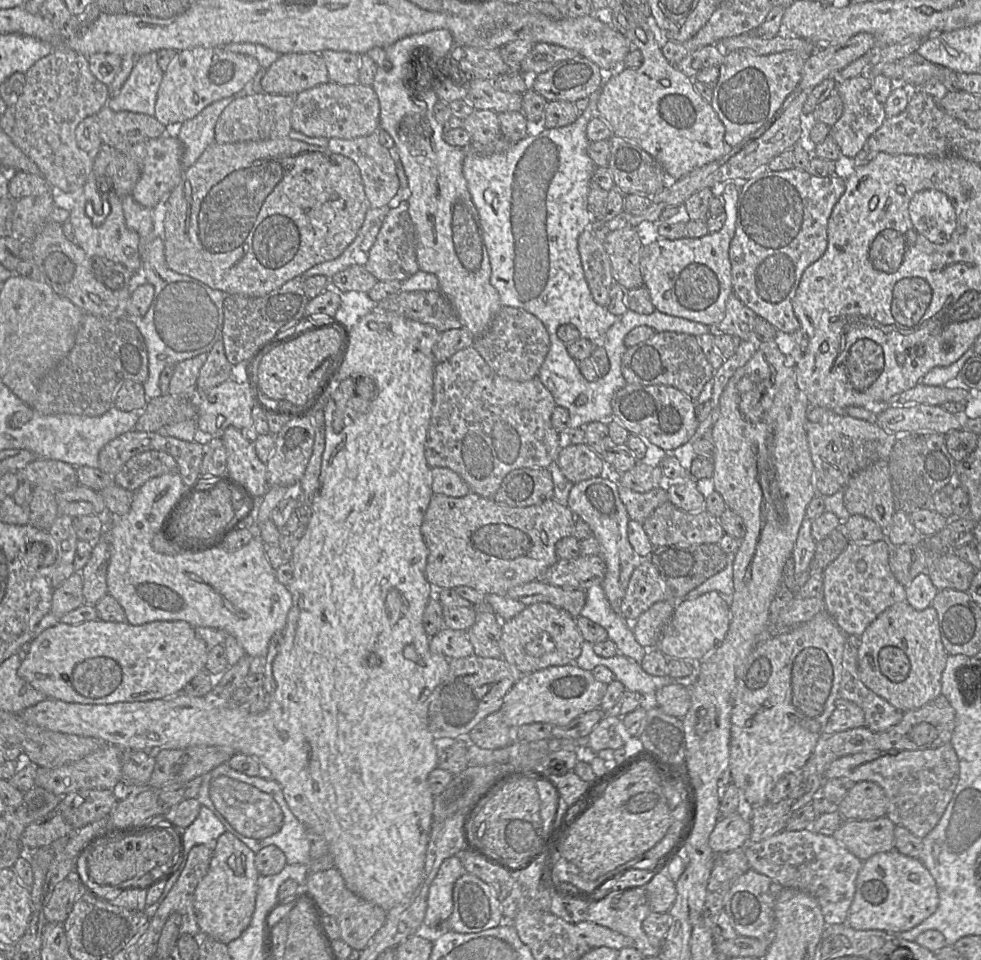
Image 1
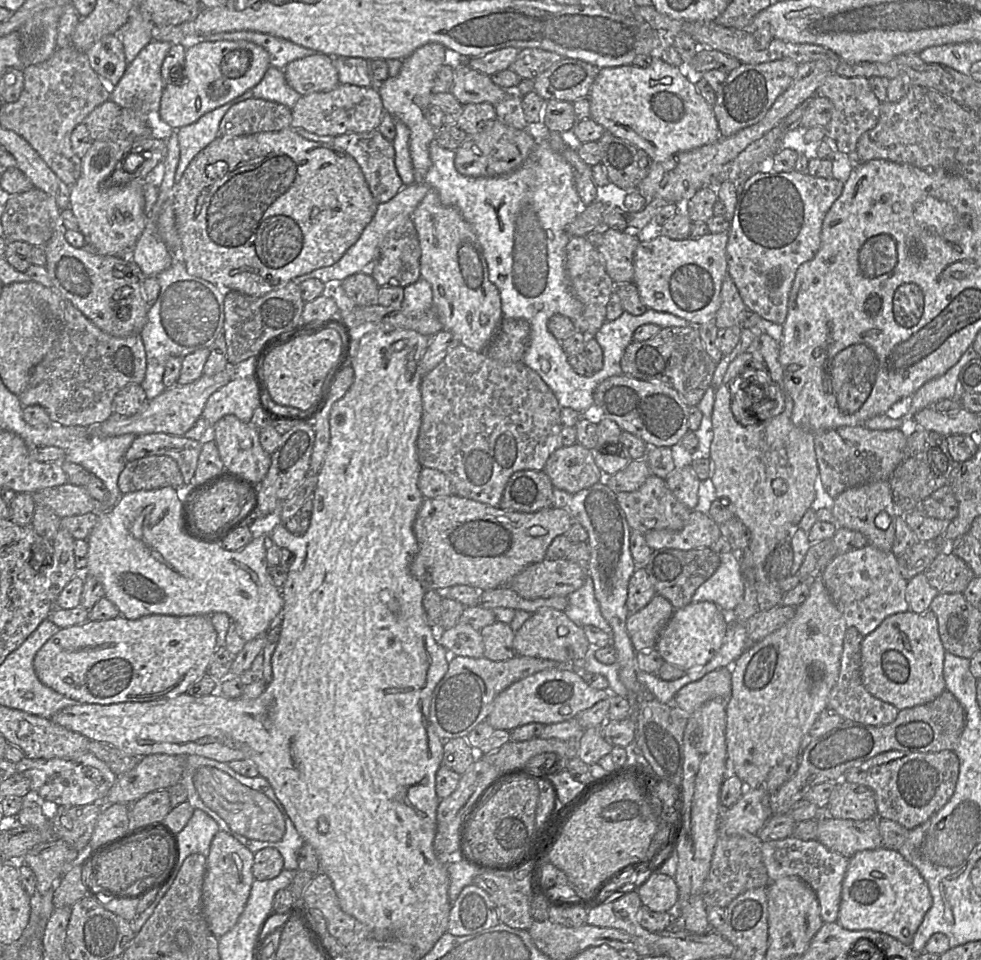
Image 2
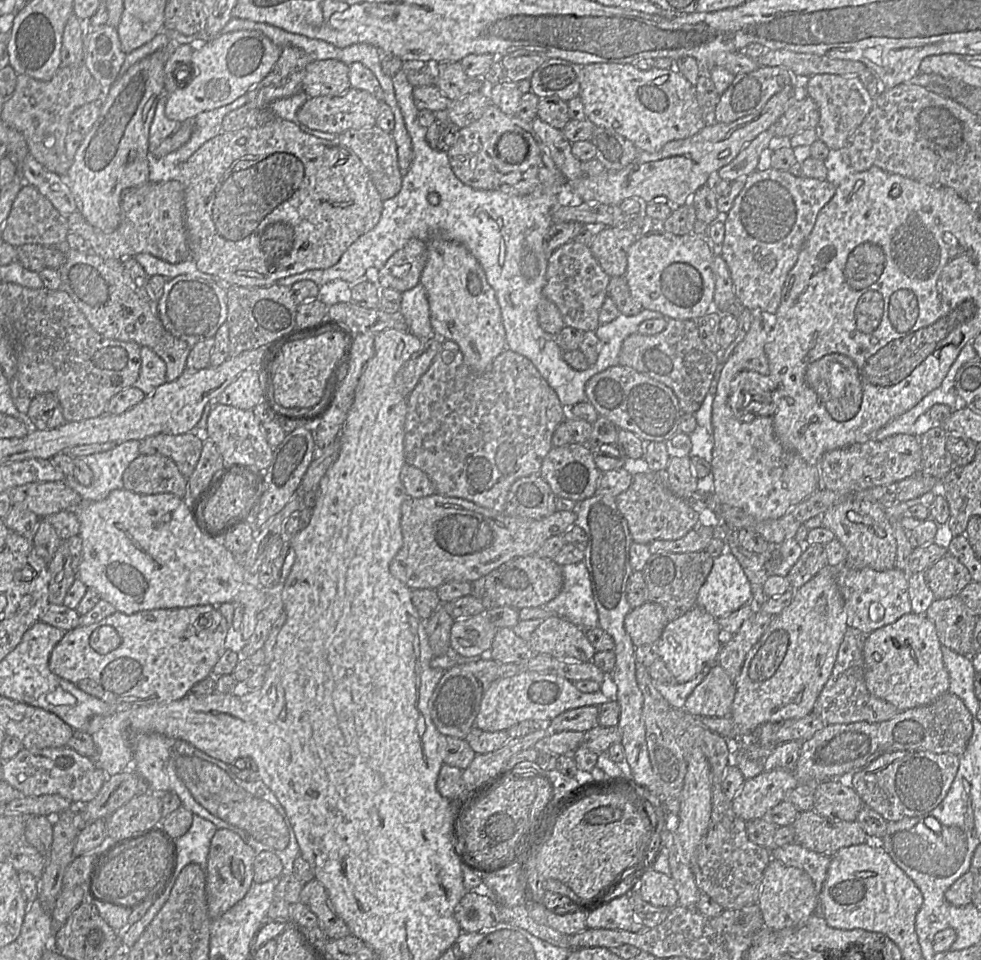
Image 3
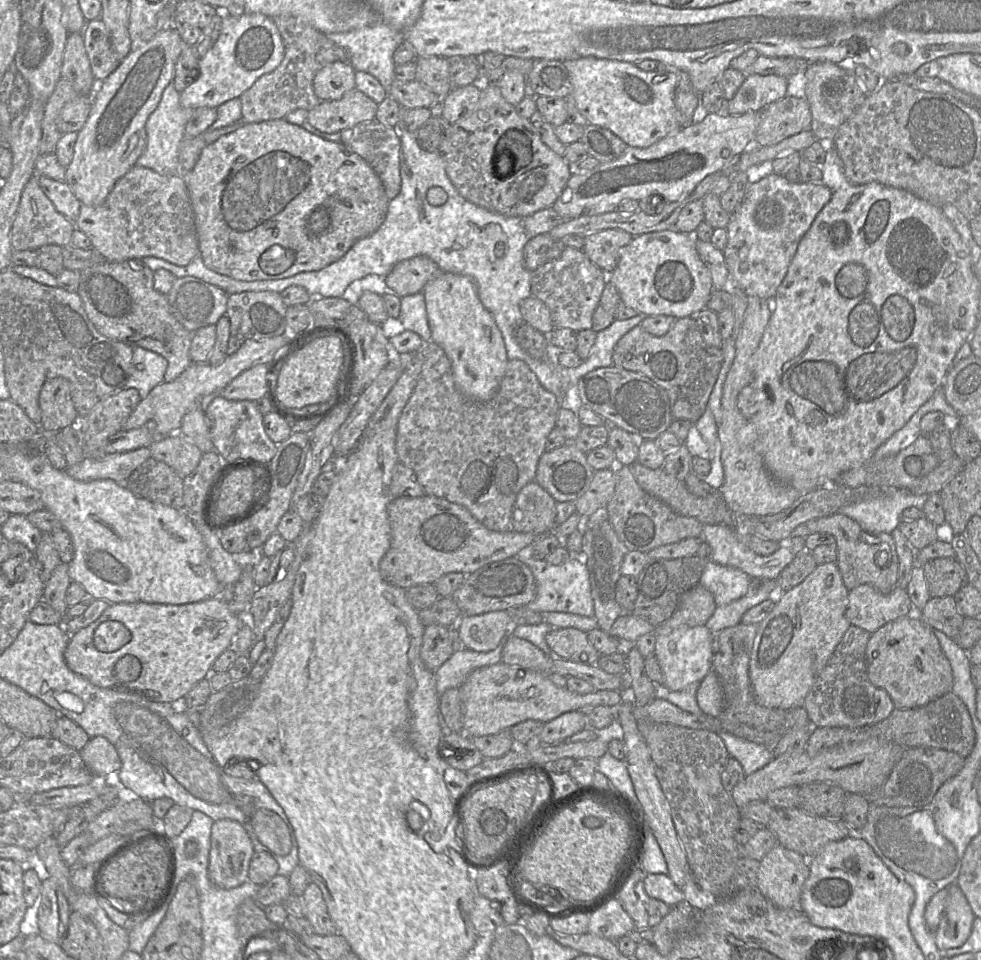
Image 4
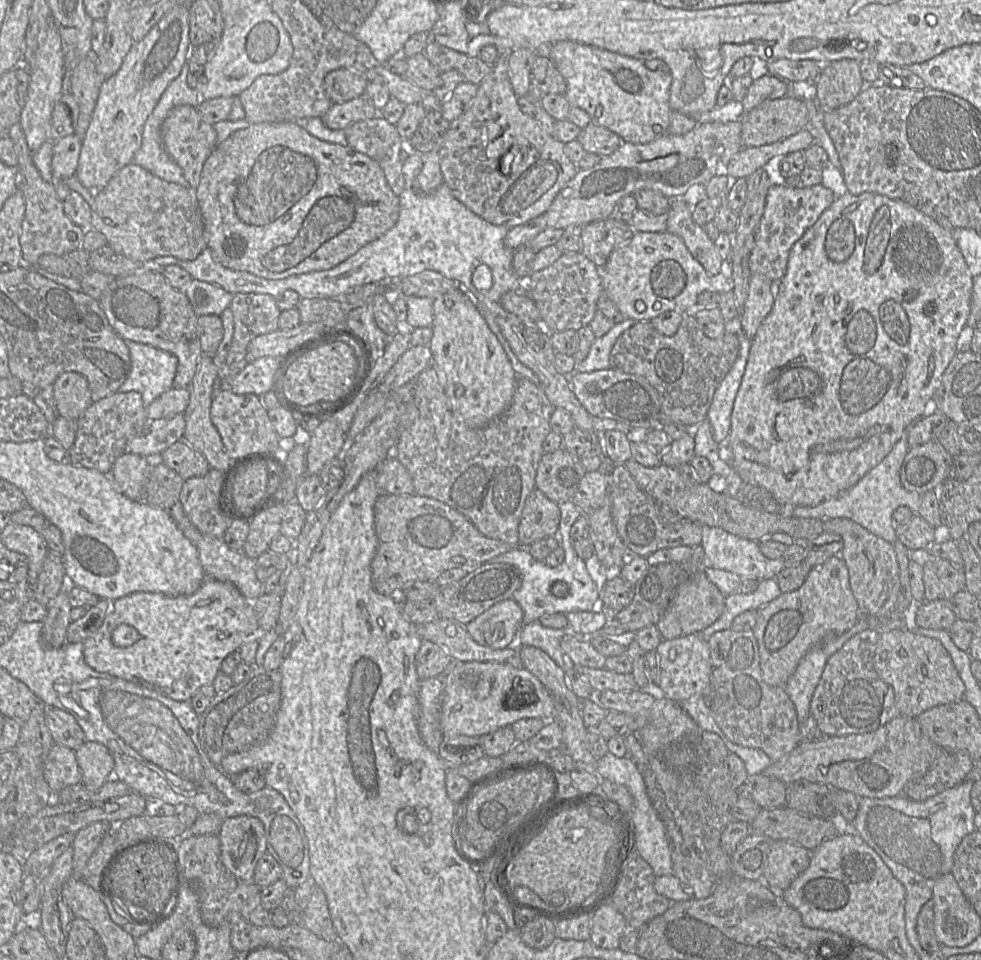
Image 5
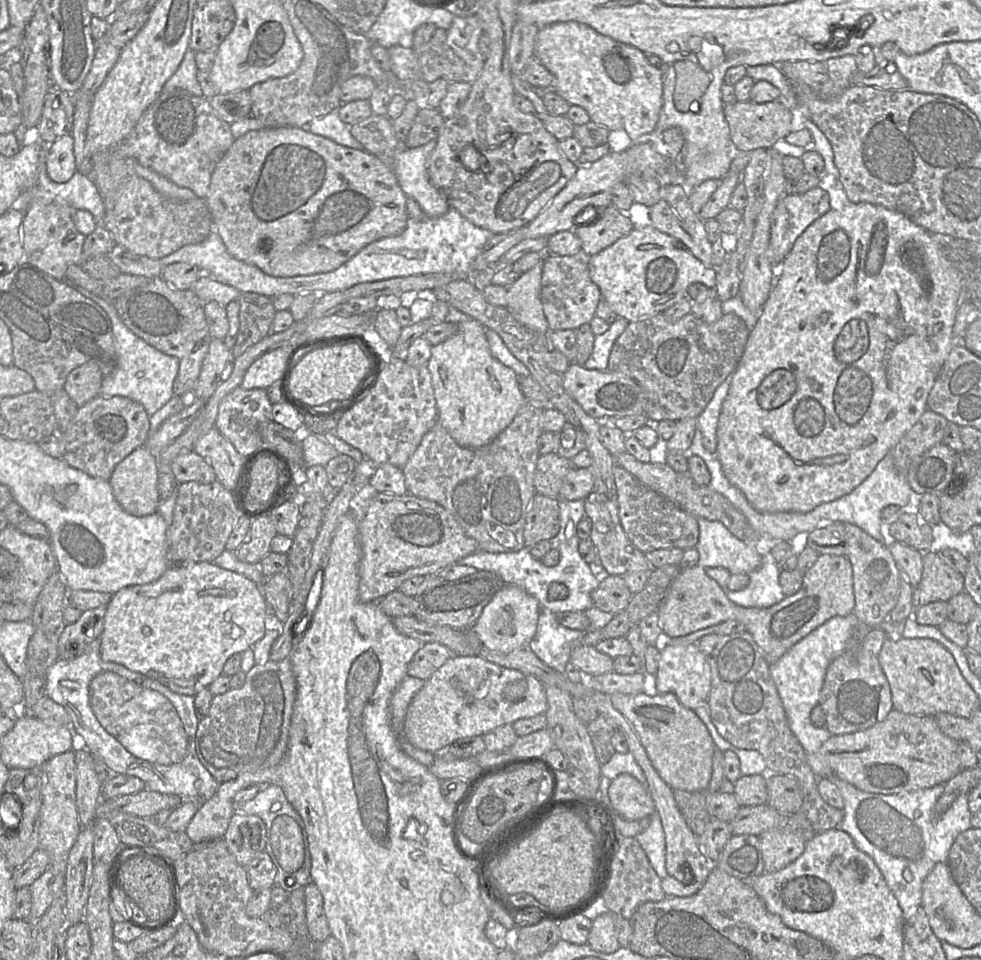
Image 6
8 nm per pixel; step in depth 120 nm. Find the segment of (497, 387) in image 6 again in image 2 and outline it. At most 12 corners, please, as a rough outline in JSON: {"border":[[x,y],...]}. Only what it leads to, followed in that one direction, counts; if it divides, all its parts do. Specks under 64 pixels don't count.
{"border":[[430,190],[412,219],[443,330],[485,352],[503,313],[475,230]]}

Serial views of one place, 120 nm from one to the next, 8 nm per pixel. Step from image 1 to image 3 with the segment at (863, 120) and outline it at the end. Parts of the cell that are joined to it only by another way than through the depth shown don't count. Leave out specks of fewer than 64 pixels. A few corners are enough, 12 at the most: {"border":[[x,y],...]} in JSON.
{"border":[[818,74],[818,140],[846,147],[873,105],[858,76]]}

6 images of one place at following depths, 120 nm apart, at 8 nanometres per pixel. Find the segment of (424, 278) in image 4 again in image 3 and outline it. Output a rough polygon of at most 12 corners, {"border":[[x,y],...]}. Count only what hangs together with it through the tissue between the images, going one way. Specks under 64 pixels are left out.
{"border":[[410,239],[378,269],[381,288],[420,283],[428,242]]}

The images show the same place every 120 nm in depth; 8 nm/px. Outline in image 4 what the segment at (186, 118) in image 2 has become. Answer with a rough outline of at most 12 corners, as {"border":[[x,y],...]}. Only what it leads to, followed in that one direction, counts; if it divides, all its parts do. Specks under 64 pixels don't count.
{"border":[[223,13],[185,108],[239,98],[284,58],[274,19]]}

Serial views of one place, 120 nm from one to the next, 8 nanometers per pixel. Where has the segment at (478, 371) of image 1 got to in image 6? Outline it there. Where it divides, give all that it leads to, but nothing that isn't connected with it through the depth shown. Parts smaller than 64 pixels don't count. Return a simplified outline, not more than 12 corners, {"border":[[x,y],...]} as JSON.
{"border":[[526,401],[489,444],[437,422],[402,468],[482,551],[517,552],[536,494]]}

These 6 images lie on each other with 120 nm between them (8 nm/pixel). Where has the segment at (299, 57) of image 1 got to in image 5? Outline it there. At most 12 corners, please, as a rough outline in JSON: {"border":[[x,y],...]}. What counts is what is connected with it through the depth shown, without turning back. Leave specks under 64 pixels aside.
{"border":[[340,68],[325,76],[323,89],[332,103],[364,94],[359,72]]}

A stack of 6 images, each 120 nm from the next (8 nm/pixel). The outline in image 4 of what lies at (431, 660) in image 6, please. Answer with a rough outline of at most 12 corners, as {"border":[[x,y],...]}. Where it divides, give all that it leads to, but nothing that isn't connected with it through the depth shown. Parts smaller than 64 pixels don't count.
{"border":[[425,627],[420,658],[435,673],[453,652],[449,627]]}

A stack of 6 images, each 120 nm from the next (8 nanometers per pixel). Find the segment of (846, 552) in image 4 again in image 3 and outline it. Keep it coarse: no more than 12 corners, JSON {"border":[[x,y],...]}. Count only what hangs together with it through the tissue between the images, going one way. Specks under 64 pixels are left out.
{"border":[[846,500],[823,525],[847,550],[845,565],[895,568],[884,505]]}

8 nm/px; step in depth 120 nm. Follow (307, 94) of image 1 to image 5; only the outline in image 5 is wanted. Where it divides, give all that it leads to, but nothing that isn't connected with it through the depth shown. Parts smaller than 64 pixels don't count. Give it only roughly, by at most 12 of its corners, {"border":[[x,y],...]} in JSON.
{"border":[[364,93],[333,103],[322,116],[333,130],[374,118],[379,110]]}

